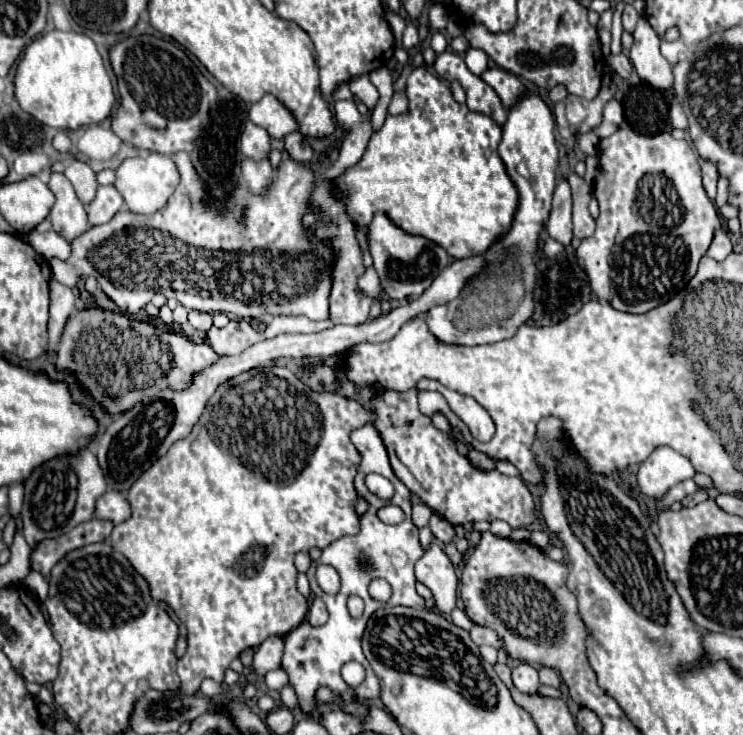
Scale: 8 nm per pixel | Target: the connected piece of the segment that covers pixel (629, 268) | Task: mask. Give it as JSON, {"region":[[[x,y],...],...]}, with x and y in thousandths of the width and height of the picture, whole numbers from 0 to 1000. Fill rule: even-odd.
{"region":[[[838,166],[825,185],[806,193],[806,226],[809,231],[801,245],[801,267],[809,286],[803,297],[803,313],[798,321],[782,327],[782,335],[775,339],[777,356],[789,370],[793,386],[806,408],[820,411],[836,424],[865,427],[884,419],[887,414],[895,414],[919,392],[925,392],[927,381],[938,373],[943,348],[957,335],[962,313],[970,310],[970,294],[946,259],[941,212],[922,190],[908,190],[900,180],[865,185]],[[836,272],[841,272],[841,288],[830,316]]]}

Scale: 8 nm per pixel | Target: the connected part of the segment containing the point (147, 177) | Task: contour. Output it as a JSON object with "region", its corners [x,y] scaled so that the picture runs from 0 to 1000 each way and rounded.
{"region":[[[203,207],[198,212],[184,212],[184,215],[171,215],[163,220],[163,226],[155,231],[155,256],[166,267],[171,283],[182,291],[203,291],[211,288],[225,269],[233,264],[238,248],[241,248],[241,234],[236,229],[236,220],[230,212],[219,212],[211,207]]]}

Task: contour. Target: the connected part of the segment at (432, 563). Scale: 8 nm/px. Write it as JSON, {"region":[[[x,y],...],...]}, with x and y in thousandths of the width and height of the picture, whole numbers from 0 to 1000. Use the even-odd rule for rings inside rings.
{"region":[[[580,737],[572,754],[561,762],[559,784],[583,805],[585,824],[594,833],[604,835],[612,827],[612,816],[615,816],[612,773],[604,756],[599,754],[599,748],[588,737]]]}

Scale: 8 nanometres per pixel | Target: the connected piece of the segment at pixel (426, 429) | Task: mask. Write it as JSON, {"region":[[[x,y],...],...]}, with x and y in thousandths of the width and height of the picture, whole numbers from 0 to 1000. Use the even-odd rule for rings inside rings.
{"region":[[[515,531],[502,539],[502,580],[507,582],[524,615],[532,648],[572,683],[585,699],[607,713],[642,707],[680,707],[688,718],[707,718],[720,707],[717,675],[699,648],[680,648],[669,639],[645,639],[612,612],[610,599],[591,588],[580,571],[567,563],[559,531]]]}

